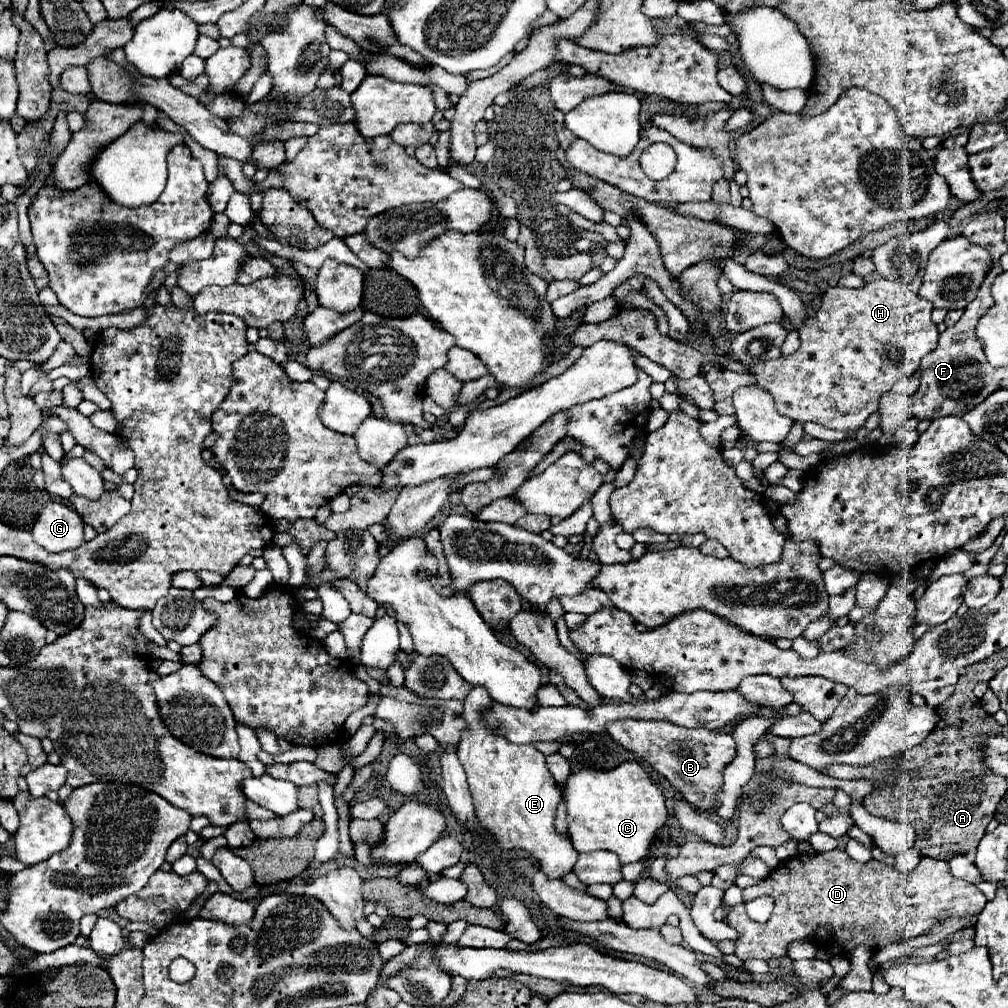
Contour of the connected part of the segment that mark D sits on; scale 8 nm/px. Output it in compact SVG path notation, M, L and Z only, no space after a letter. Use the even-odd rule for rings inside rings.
M835 848L831 852L815 852L815 854L797 854L789 860L783 860L767 878L759 880L755 886L747 886L743 890L743 902L755 900L759 896L773 896L775 908L771 918L765 924L753 922L743 904L737 904L727 920L729 926L739 932L737 938L737 958L749 960L749 958L779 958L787 954L787 948L791 942L799 940L811 940L817 948L829 948L837 956L849 956L849 952L857 946L865 946L869 952L879 952L889 944L901 944L907 942L907 938L921 936L927 930L933 930L943 920L967 920L981 912L987 898L969 882L959 880L951 874L949 862L939 858L923 858L915 870L909 874L899 872L895 866L883 864L879 860L869 860L865 864L855 862L845 850ZM825 928L829 930L829 938L821 940L817 936L817 930Z

